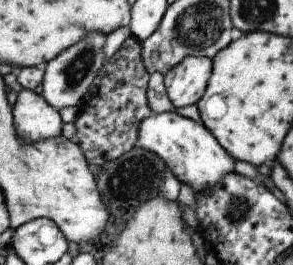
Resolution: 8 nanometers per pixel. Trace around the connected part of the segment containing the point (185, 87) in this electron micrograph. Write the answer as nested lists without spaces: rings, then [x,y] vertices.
[[[186,57],[163,74],[163,85],[173,108],[196,104],[204,94],[211,71],[208,57]]]

